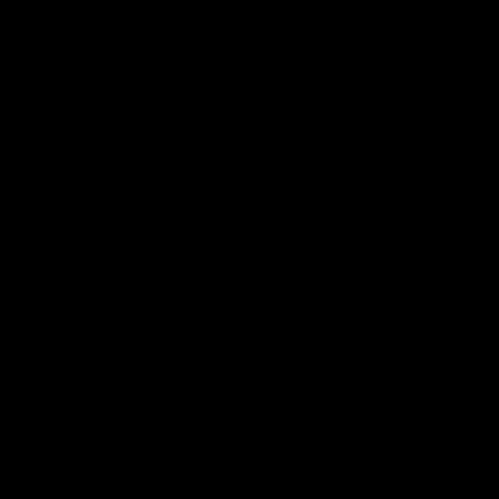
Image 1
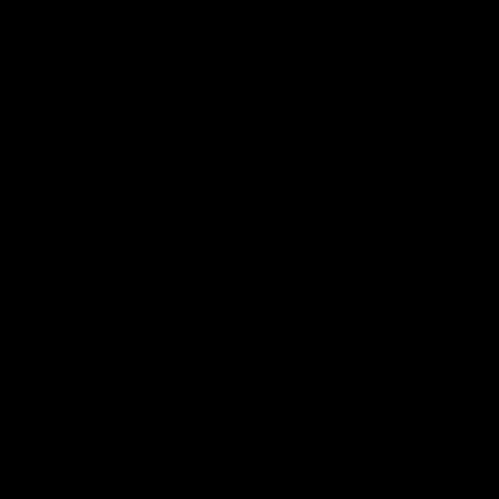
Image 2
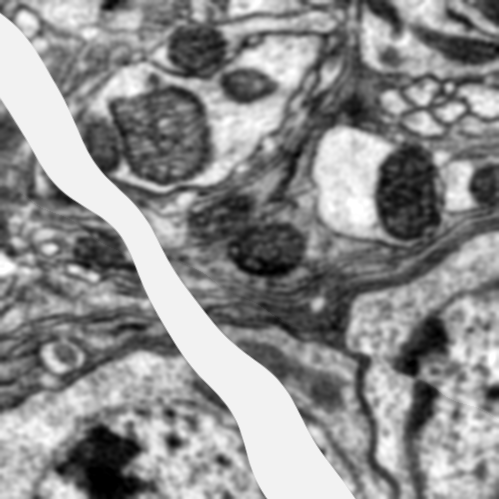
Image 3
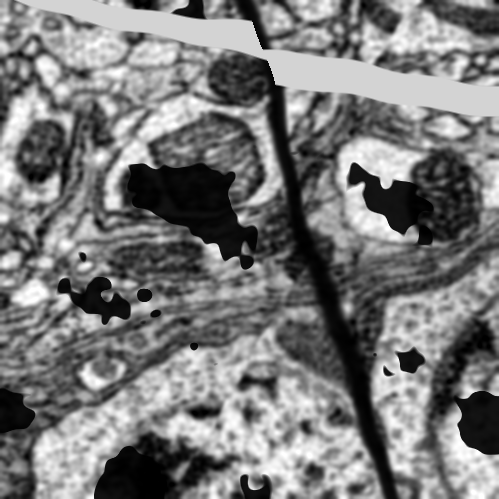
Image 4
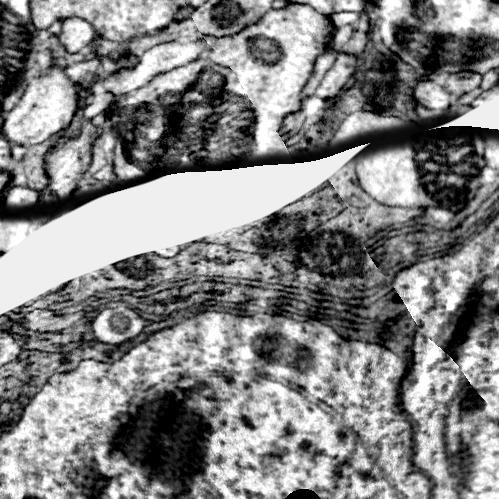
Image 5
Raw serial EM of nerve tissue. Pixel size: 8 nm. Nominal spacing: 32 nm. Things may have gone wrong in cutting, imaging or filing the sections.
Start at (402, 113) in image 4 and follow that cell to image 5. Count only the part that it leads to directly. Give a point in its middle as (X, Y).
(427, 94)

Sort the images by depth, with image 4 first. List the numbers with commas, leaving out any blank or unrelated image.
4, 3, 5

